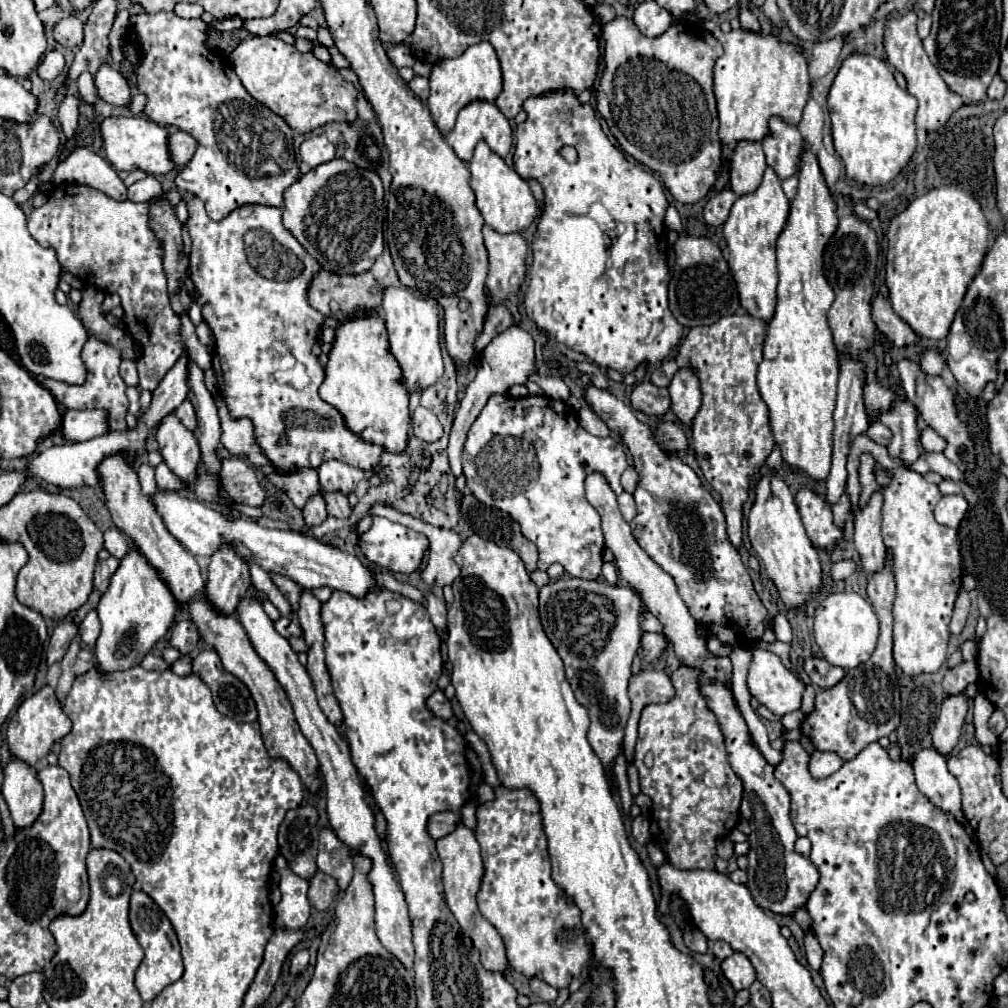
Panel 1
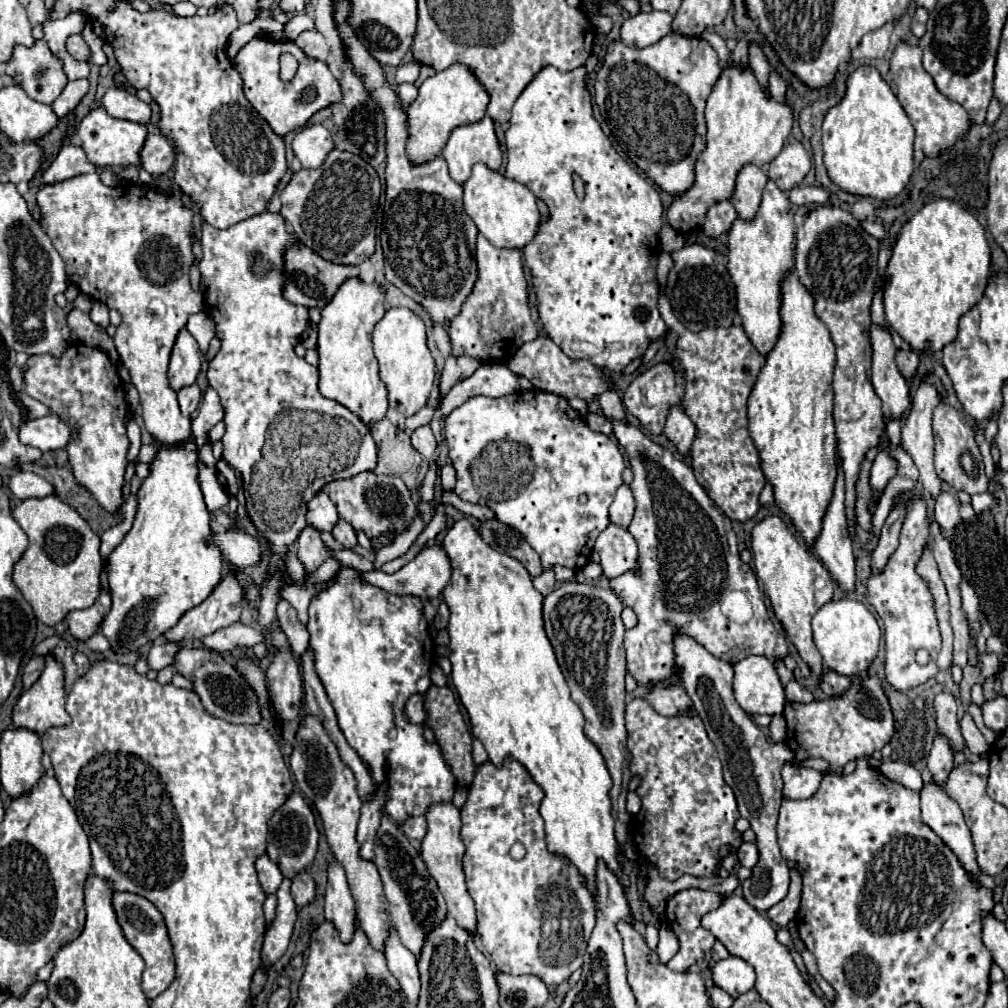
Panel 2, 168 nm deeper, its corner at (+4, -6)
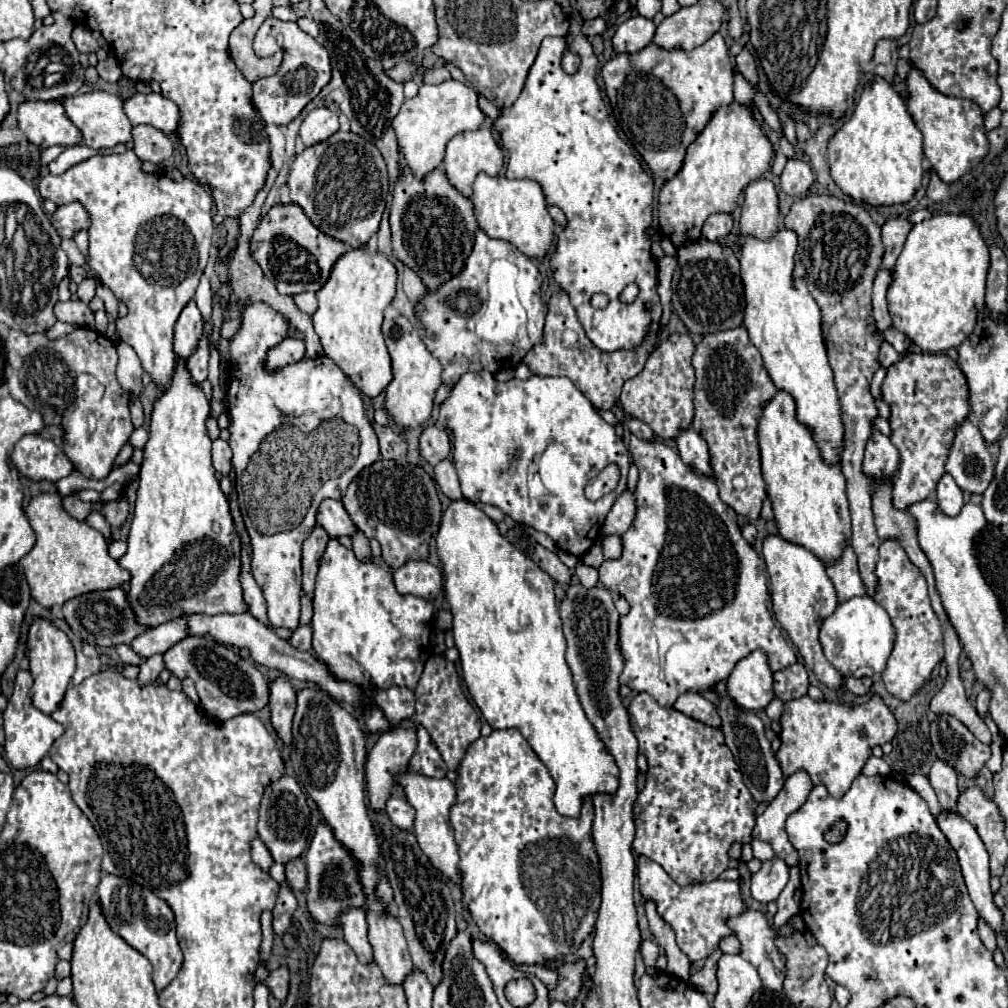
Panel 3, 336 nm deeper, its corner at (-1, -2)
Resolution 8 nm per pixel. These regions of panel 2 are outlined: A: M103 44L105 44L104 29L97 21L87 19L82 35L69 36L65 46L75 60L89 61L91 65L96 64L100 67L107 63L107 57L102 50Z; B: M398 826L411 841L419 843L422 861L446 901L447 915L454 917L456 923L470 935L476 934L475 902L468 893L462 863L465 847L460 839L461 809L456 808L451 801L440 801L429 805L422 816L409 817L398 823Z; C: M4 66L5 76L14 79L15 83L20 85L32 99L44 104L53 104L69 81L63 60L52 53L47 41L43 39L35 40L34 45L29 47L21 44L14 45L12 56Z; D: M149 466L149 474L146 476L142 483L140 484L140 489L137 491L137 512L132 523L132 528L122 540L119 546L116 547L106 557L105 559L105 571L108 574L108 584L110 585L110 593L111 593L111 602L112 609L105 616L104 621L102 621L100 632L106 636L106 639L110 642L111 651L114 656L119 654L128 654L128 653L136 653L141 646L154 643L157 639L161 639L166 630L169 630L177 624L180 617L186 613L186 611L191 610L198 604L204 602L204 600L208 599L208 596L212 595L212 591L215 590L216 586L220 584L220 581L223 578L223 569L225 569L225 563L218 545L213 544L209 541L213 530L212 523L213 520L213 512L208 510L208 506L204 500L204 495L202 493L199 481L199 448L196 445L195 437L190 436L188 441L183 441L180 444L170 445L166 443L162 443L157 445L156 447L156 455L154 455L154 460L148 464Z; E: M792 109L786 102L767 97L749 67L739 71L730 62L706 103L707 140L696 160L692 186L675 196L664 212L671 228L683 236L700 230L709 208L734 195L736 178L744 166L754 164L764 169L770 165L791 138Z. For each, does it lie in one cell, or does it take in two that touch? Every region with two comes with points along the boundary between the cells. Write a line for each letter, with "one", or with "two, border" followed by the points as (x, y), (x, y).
A: two, border (82, 35), (90, 48), (89, 60)
B: two, border (423, 815), (426, 829), (419, 842)
C: one
D: one
E: one

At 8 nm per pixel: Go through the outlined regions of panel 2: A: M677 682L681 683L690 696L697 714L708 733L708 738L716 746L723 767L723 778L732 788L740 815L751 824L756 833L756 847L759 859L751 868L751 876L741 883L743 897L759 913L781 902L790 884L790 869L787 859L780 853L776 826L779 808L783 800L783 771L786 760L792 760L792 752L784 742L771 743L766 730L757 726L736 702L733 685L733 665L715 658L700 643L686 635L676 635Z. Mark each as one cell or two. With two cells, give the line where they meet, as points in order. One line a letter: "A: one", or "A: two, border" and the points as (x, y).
A: one

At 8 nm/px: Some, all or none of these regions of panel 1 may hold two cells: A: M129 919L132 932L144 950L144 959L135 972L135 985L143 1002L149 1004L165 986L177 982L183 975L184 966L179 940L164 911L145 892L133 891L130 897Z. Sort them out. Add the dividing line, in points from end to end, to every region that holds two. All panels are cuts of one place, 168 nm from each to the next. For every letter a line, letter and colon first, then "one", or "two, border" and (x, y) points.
A: one

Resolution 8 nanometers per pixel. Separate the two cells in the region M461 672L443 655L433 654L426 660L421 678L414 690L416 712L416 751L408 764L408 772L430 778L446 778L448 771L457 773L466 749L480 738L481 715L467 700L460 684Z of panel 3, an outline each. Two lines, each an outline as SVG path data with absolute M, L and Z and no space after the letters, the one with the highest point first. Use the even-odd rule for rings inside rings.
M433 654L429 660L426 660L421 678L414 690L416 712L412 719L429 733L448 771L455 773L462 762L462 757L465 757L466 749L469 749L473 741L480 738L483 721L478 710L463 694L460 680L461 672L457 664L447 661L443 655Z
M416 723L416 751L408 764L408 772L430 778L446 778L447 765L442 760L441 753L431 741L429 733L422 725Z

